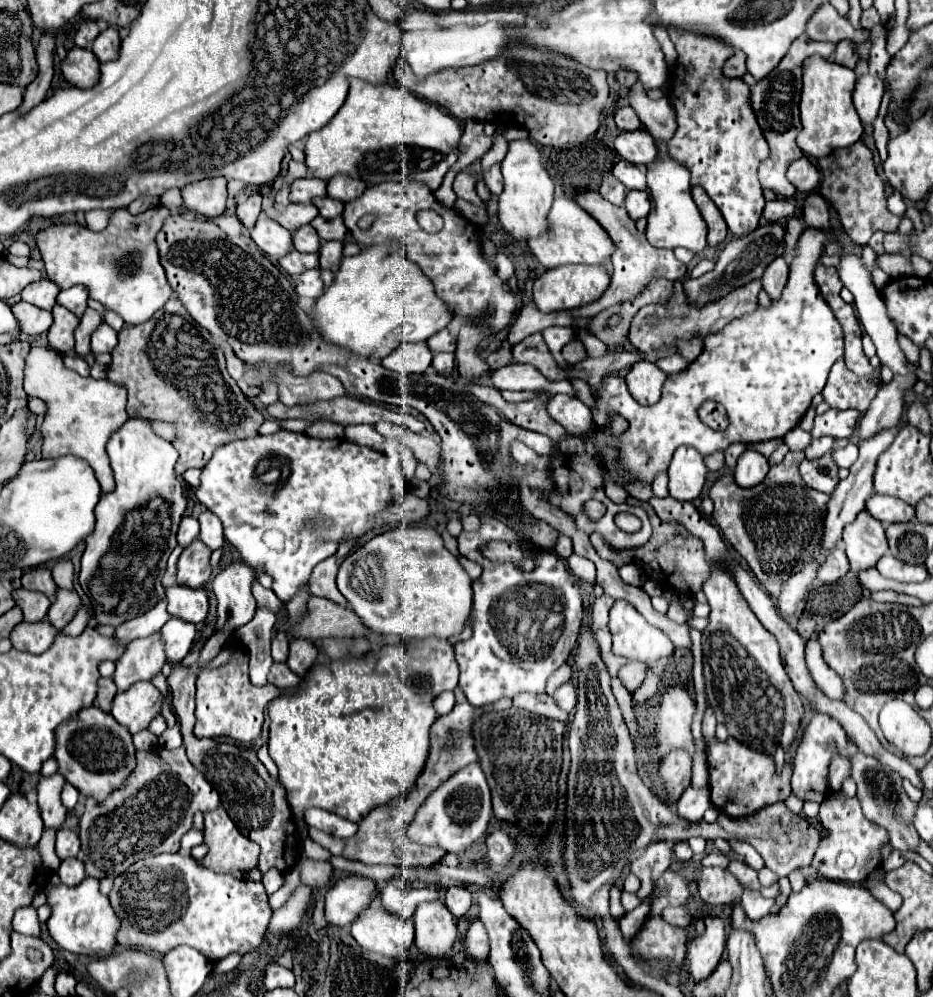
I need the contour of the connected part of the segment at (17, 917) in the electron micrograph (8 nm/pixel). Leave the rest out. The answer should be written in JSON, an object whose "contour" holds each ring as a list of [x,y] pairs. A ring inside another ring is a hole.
{"contour":[[[34,907],[16,909],[16,913],[12,917],[12,929],[22,933],[22,935],[38,937],[40,935],[40,923],[38,923],[38,917],[36,917],[36,909]]]}

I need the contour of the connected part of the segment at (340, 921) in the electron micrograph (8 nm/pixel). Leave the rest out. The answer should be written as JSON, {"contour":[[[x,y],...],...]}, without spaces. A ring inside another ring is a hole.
{"contour":[[[366,877],[338,879],[326,893],[326,921],[346,927],[376,897],[376,883]]]}

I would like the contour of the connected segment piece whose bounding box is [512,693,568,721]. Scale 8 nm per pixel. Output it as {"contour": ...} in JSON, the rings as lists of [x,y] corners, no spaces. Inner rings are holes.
{"contour":[[[518,693],[512,699],[512,705],[518,707],[518,709],[526,709],[530,713],[536,713],[536,715],[558,719],[558,721],[566,721],[568,719],[568,715],[562,709],[558,709],[558,705],[554,703],[554,699],[550,695],[546,695],[546,693],[540,693],[540,695]]]}

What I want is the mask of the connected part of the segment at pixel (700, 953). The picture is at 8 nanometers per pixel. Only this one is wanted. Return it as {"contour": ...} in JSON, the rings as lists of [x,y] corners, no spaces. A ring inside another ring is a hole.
{"contour":[[[710,913],[704,919],[704,923],[706,923],[706,933],[696,937],[690,943],[688,955],[684,959],[684,965],[690,969],[690,973],[696,981],[706,979],[716,969],[716,965],[724,953],[724,943],[726,943],[724,917]]]}

